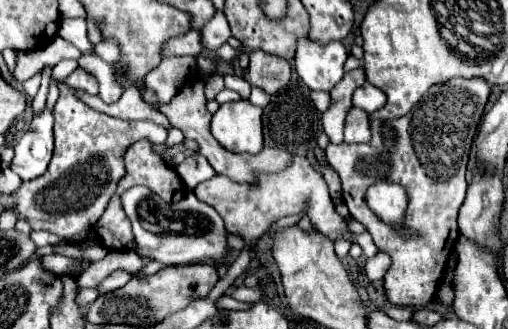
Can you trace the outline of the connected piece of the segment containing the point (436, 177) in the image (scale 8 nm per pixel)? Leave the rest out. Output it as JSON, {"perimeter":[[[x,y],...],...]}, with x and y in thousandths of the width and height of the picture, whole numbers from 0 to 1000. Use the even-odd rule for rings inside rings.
{"perimeter":[[[886,237],[870,255],[854,255],[850,274],[835,286],[827,316],[819,316],[799,353],[780,365],[732,365],[732,426],[724,438],[681,438],[669,444],[646,438],[642,450],[642,486],[650,505],[669,529],[673,547],[673,602],[689,638],[689,657],[705,675],[713,675],[728,717],[736,723],[736,742],[760,766],[772,784],[772,809],[756,839],[756,875],[768,924],[780,930],[815,930],[835,936],[854,912],[854,894],[862,881],[862,851],[874,845],[882,778],[894,760],[894,742],[902,729],[902,638],[917,596],[917,498],[921,468],[929,444],[929,419],[937,407],[937,389],[945,377],[945,359],[953,347],[953,322],[965,292],[965,255],[953,237]],[[740,553],[772,553],[787,559],[803,590],[803,632],[795,644],[799,699],[811,717],[783,717],[783,705],[764,687],[760,675],[748,675],[732,638],[720,626],[720,578]]]}

